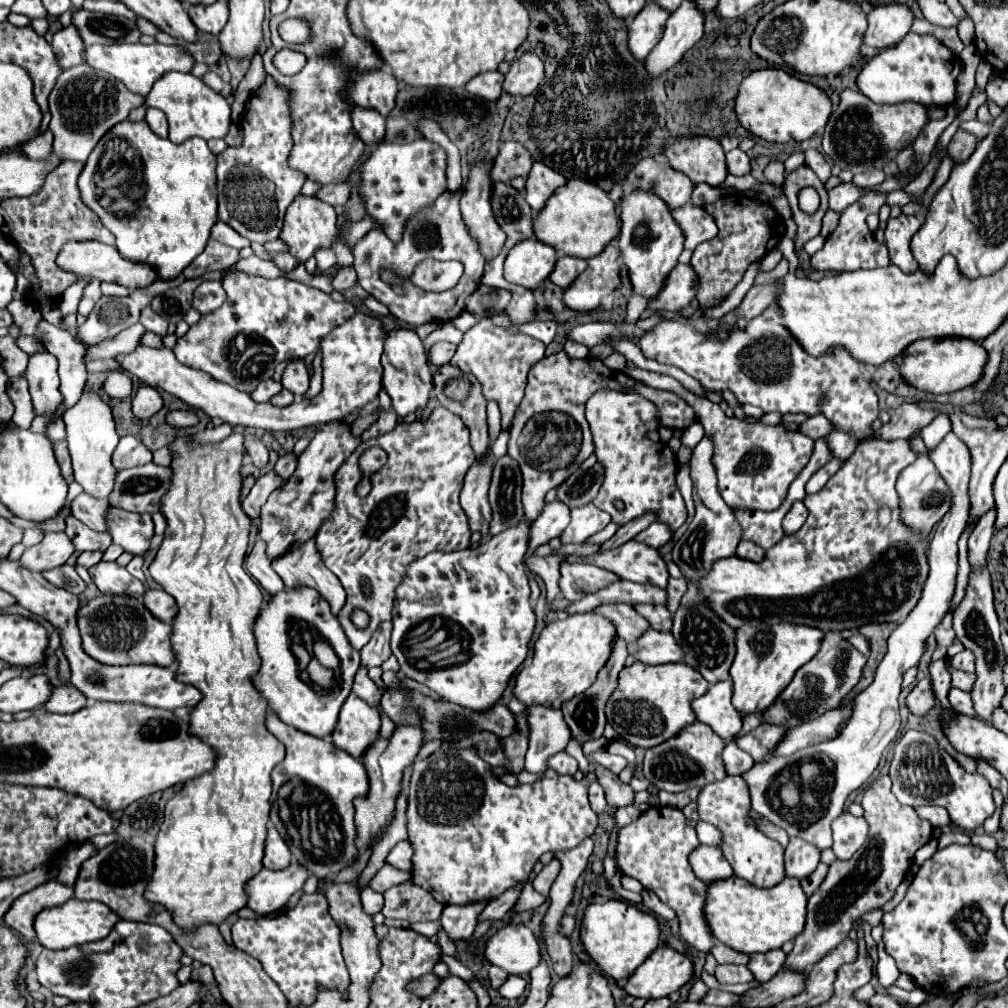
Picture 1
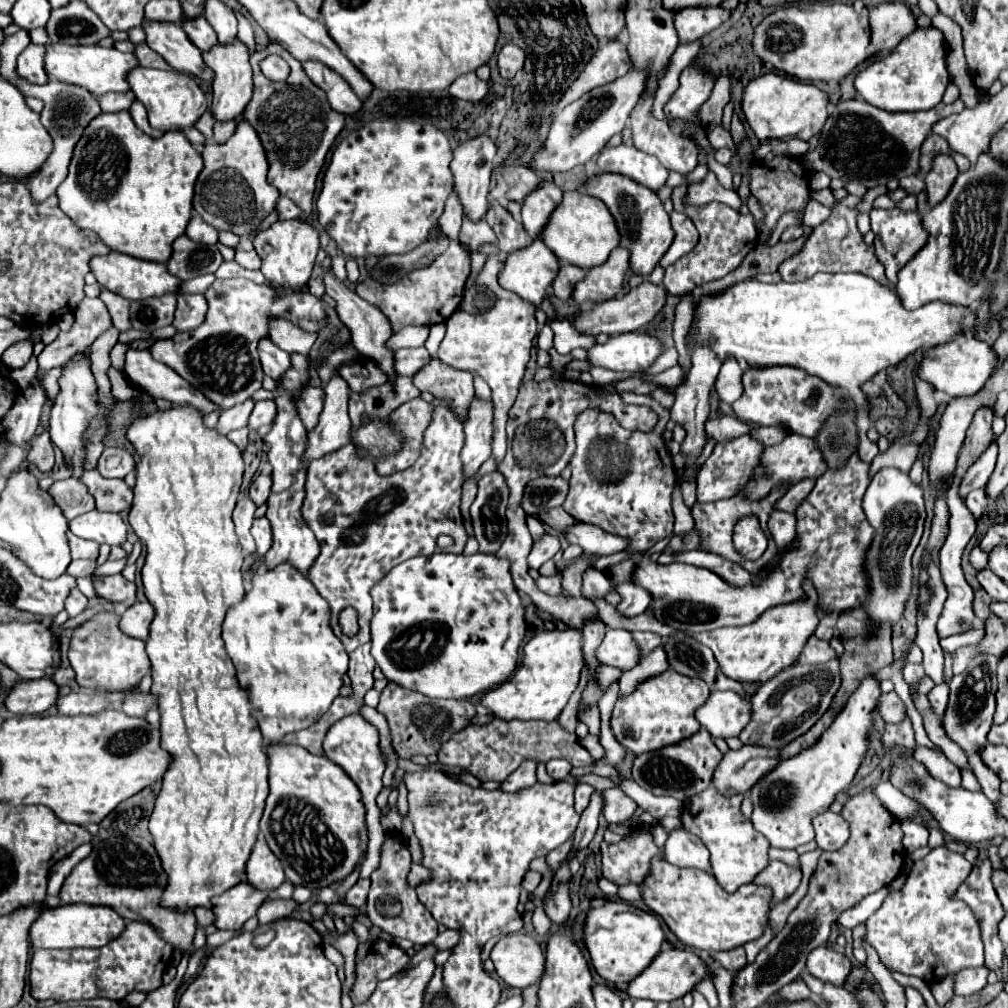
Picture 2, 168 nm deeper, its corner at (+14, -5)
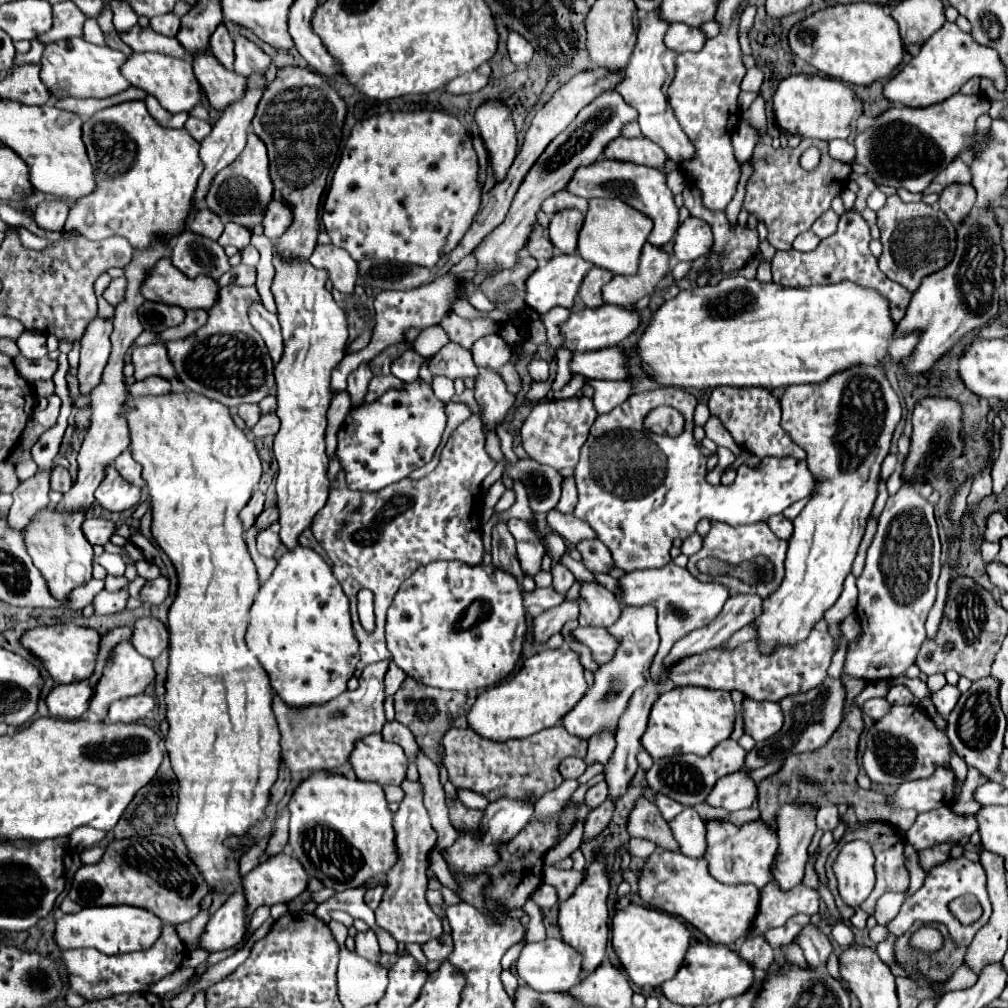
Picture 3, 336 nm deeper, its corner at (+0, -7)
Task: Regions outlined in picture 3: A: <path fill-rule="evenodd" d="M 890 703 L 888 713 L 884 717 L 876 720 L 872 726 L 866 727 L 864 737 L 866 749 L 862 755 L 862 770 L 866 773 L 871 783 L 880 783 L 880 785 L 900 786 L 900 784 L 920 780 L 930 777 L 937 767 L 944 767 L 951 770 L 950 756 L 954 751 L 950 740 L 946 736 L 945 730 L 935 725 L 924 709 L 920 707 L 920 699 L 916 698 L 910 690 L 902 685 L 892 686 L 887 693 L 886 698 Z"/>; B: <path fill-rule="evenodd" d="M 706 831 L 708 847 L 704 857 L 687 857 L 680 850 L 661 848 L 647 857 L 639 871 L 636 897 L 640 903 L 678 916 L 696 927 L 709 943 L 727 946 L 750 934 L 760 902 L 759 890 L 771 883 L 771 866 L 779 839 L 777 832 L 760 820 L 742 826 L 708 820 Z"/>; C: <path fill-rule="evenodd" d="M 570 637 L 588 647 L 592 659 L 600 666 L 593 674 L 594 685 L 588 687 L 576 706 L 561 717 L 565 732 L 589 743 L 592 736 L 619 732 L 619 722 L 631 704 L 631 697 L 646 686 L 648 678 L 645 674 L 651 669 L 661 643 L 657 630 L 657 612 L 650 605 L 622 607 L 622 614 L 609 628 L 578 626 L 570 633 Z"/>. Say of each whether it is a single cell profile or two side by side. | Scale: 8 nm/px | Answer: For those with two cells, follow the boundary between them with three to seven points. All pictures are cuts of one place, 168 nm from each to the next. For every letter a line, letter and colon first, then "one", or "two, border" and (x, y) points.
A: two, border (918, 703), (897, 703), (891, 705)
B: two, border (704, 857), (709, 872), (721, 882), (728, 884), (748, 882), (754, 884), (759, 889)
C: two, border (607, 628), (606, 631), (616, 642), (616, 647), (610, 659), (599, 665)

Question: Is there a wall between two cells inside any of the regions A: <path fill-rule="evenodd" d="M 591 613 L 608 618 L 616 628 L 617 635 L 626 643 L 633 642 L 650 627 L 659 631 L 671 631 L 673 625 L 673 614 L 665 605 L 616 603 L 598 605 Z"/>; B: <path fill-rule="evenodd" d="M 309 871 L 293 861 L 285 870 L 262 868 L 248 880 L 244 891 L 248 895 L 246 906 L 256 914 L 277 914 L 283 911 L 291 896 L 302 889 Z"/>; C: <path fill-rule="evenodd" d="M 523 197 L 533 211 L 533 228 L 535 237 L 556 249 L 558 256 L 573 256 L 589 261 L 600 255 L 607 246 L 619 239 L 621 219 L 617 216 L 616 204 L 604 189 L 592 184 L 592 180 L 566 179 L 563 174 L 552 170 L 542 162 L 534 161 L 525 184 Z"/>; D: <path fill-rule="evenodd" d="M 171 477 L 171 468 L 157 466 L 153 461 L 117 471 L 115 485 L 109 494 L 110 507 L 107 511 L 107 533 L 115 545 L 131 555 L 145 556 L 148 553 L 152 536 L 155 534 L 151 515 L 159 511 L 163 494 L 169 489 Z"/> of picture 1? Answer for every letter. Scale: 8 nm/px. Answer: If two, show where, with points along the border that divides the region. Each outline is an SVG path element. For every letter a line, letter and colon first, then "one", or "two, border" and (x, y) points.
A: two, border (631, 607), (642, 616), (650, 626)
B: one
C: two, border (569, 179), (551, 194), (534, 216)
D: two, border (110, 505), (128, 511), (146, 511), (150, 515)

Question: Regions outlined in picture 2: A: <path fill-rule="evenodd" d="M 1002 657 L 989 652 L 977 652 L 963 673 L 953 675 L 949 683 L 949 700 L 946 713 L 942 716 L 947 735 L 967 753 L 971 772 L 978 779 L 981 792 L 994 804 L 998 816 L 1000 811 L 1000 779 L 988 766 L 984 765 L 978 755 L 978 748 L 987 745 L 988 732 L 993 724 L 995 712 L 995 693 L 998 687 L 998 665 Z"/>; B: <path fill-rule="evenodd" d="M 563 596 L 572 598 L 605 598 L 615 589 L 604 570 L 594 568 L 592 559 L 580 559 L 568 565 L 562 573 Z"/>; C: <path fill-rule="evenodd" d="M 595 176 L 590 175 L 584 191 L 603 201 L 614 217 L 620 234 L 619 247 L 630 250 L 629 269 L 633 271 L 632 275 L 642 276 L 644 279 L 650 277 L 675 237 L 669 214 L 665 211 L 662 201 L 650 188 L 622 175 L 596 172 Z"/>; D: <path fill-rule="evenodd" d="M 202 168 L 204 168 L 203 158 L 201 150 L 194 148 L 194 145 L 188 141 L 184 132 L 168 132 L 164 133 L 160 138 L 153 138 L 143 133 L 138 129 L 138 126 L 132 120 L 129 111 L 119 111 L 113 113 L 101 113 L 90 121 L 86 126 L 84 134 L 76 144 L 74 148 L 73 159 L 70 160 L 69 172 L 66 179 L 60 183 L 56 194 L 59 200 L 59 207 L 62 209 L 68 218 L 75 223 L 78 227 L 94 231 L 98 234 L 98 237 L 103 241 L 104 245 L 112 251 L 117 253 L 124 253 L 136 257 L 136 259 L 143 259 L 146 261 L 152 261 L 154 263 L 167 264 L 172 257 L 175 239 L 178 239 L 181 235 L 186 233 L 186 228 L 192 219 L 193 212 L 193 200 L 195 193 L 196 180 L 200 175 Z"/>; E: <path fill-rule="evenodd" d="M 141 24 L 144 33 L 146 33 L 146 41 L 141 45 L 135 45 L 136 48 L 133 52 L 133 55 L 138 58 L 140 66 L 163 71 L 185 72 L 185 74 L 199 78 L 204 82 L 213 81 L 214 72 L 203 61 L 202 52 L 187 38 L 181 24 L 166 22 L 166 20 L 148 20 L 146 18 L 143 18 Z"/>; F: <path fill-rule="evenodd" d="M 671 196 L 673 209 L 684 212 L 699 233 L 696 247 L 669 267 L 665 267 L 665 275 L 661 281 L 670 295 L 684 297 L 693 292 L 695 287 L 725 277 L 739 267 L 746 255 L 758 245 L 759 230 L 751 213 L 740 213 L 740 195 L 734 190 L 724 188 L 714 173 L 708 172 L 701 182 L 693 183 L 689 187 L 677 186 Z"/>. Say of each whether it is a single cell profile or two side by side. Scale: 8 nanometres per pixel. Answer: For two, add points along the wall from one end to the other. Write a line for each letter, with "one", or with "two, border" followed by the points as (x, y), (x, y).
A: one
B: two, border (593, 568), (590, 567), (582, 576), (580, 588), (582, 596)
C: one
D: one
E: two, border (145, 41), (152, 50), (157, 52), (175, 70)
F: two, border (687, 187), (684, 199), (687, 203), (700, 205), (705, 202), (717, 201), (738, 210)

